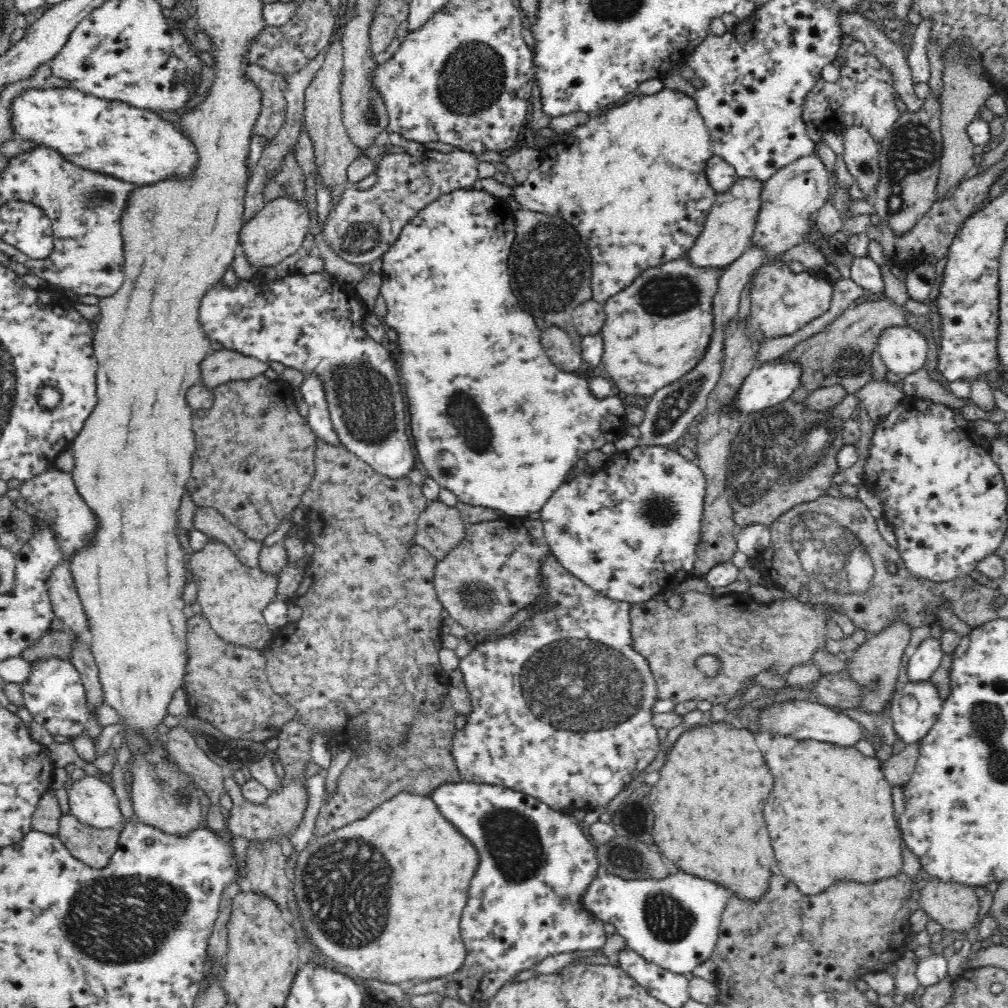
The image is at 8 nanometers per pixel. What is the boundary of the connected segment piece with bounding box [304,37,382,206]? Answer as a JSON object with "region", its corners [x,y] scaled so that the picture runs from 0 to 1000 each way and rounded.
{"region":[[[332,37],[328,44],[322,50],[322,58],[319,65],[310,74],[308,81],[303,85],[302,91],[302,115],[303,125],[308,138],[310,139],[310,147],[312,148],[313,162],[317,176],[317,184],[326,190],[328,204],[335,202],[339,196],[339,190],[347,185],[345,169],[349,161],[357,153],[363,153],[369,158],[373,158],[375,153],[379,151],[379,146],[367,145],[361,151],[351,145],[347,136],[345,136],[344,128],[340,123],[338,111],[338,80],[340,78],[340,46],[339,42]]]}

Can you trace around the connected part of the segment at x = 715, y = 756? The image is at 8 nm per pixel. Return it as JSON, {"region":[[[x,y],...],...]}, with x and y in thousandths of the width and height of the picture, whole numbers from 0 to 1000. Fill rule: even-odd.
{"region":[[[730,716],[694,717],[686,724],[679,724],[663,744],[661,758],[656,761],[655,772],[646,780],[643,792],[651,810],[649,833],[661,851],[673,861],[685,863],[685,867],[696,867],[696,871],[712,871],[712,875],[720,875],[726,883],[724,889],[734,888],[736,892],[749,894],[761,883],[768,845],[756,810],[758,792],[766,782],[766,768],[748,730]]]}

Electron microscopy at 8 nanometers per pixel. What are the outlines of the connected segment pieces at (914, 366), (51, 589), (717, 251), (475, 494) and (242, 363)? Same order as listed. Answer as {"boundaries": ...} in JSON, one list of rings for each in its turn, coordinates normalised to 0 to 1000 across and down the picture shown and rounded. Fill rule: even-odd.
{"boundaries":[[[[900,323],[877,327],[870,347],[881,367],[899,373],[913,367],[921,357],[921,337]]],[[[65,559],[55,560],[45,575],[54,611],[61,614],[65,622],[76,629],[87,626],[77,586],[73,582],[73,574]]],[[[732,176],[728,185],[709,194],[708,202],[705,204],[696,230],[693,232],[688,245],[682,254],[690,263],[710,263],[720,266],[729,256],[738,251],[747,240],[747,232],[752,220],[752,212],[756,202],[756,187],[759,181],[752,177]]],[[[452,188],[438,193],[433,199],[419,207],[398,228],[394,240],[379,254],[378,292],[383,300],[384,310],[380,319],[390,332],[397,349],[396,361],[401,386],[405,395],[408,411],[407,423],[411,433],[411,442],[415,444],[417,458],[423,464],[425,472],[438,484],[452,490],[455,499],[468,502],[481,502],[500,507],[502,511],[521,514],[524,510],[535,508],[543,494],[562,476],[562,470],[569,460],[577,456],[586,446],[594,445],[601,438],[611,438],[618,433],[621,408],[617,398],[611,394],[590,394],[584,386],[584,377],[576,375],[572,369],[557,368],[542,353],[536,339],[537,327],[531,322],[530,313],[517,307],[512,293],[506,286],[504,256],[510,242],[510,209],[502,197],[494,196],[482,189],[471,188]],[[438,452],[450,456],[450,464],[442,464]]],[[[215,344],[197,359],[199,381],[208,387],[228,377],[246,377],[266,367],[266,360]]]]}

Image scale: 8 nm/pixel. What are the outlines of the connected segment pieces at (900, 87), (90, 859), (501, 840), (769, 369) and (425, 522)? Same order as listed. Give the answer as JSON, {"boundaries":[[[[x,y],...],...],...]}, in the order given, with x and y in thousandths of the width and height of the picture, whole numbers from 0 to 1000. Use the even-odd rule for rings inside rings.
{"boundaries":[[[[833,9],[830,12],[830,21],[833,25],[833,30],[837,34],[843,34],[847,36],[848,40],[852,40],[857,48],[873,61],[873,63],[885,74],[885,85],[887,91],[894,95],[895,100],[899,103],[901,111],[907,112],[909,109],[913,109],[915,105],[915,99],[913,99],[909,92],[907,92],[906,77],[904,74],[904,67],[901,64],[901,50],[894,48],[891,43],[883,41],[875,30],[869,28],[869,25],[865,21],[860,20],[853,12],[841,11],[841,9]]],[[[71,805],[60,809],[57,825],[73,850],[93,861],[101,861],[109,855],[119,826],[115,820],[95,820],[83,816]]],[[[457,774],[435,780],[429,792],[438,808],[458,827],[462,827],[478,847],[457,911],[457,928],[464,946],[459,957],[448,966],[453,990],[460,996],[481,998],[482,993],[476,992],[490,988],[514,964],[530,960],[544,948],[598,940],[602,932],[599,917],[578,903],[574,893],[588,867],[595,863],[595,858],[590,848],[591,842],[581,831],[573,814],[529,790],[502,780]]],[[[775,353],[768,359],[750,361],[739,375],[726,406],[742,411],[768,403],[786,393],[796,381],[796,360],[784,354]]],[[[429,497],[417,510],[410,535],[435,557],[440,556],[462,534],[461,521],[452,502]]]]}

